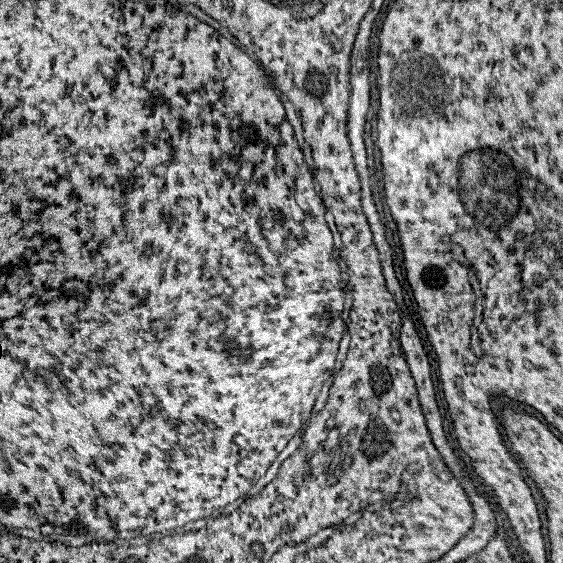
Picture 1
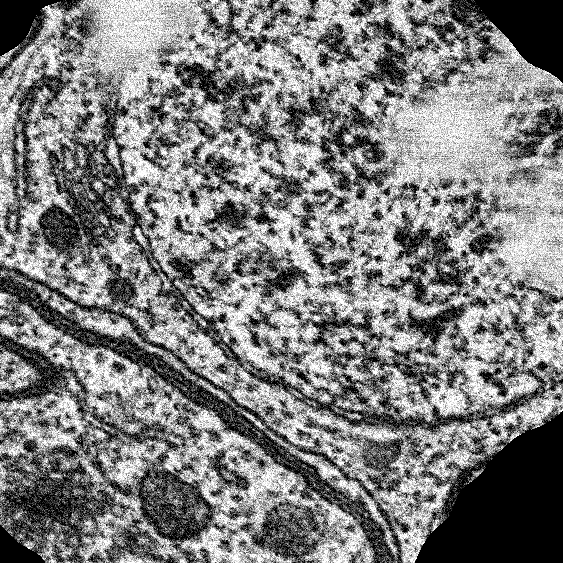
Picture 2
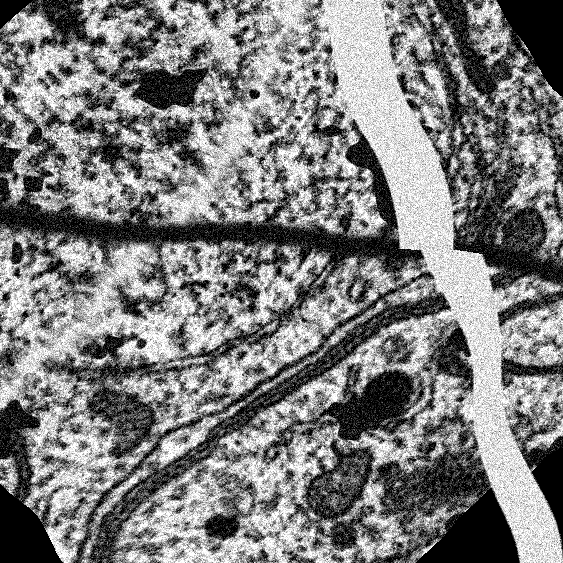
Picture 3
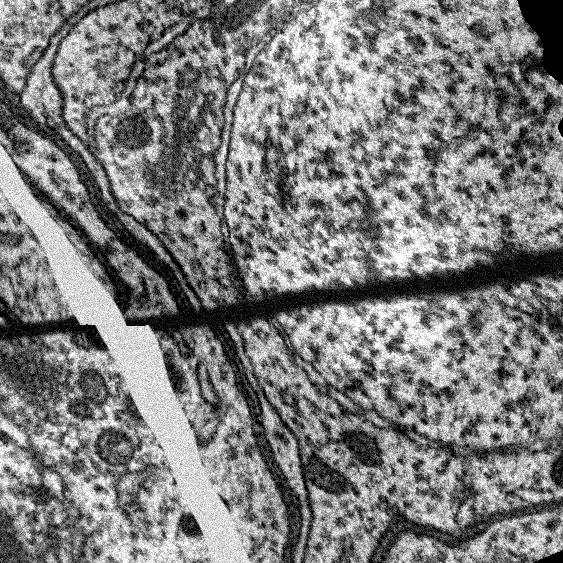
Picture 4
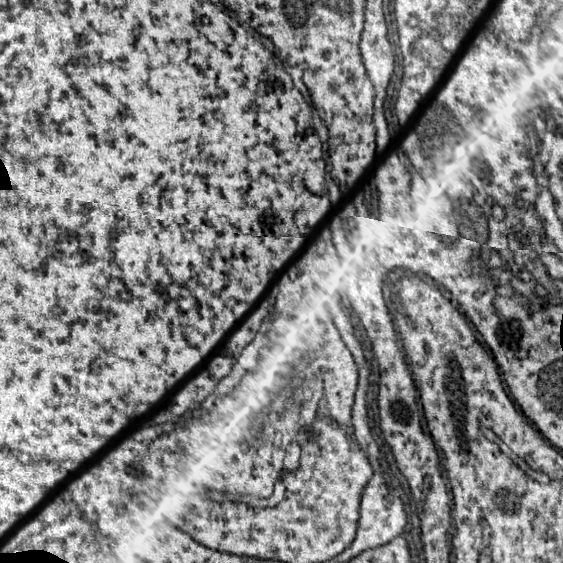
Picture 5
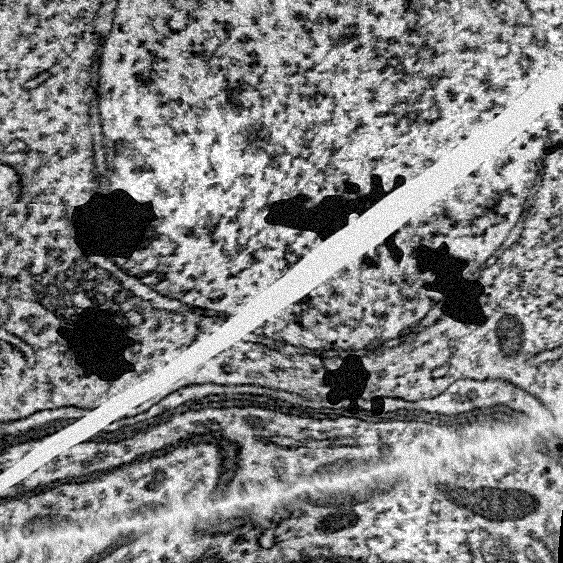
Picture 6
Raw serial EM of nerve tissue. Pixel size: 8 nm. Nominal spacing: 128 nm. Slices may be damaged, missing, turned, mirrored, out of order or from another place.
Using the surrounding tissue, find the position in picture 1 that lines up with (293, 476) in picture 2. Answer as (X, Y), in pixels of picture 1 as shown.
(377, 134)

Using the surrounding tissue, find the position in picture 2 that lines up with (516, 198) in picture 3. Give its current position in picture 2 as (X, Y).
(68, 191)

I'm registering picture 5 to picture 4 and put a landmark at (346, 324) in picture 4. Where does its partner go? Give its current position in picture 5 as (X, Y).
(266, 145)

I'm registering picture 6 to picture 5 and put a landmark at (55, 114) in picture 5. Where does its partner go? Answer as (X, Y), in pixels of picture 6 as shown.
(431, 62)

